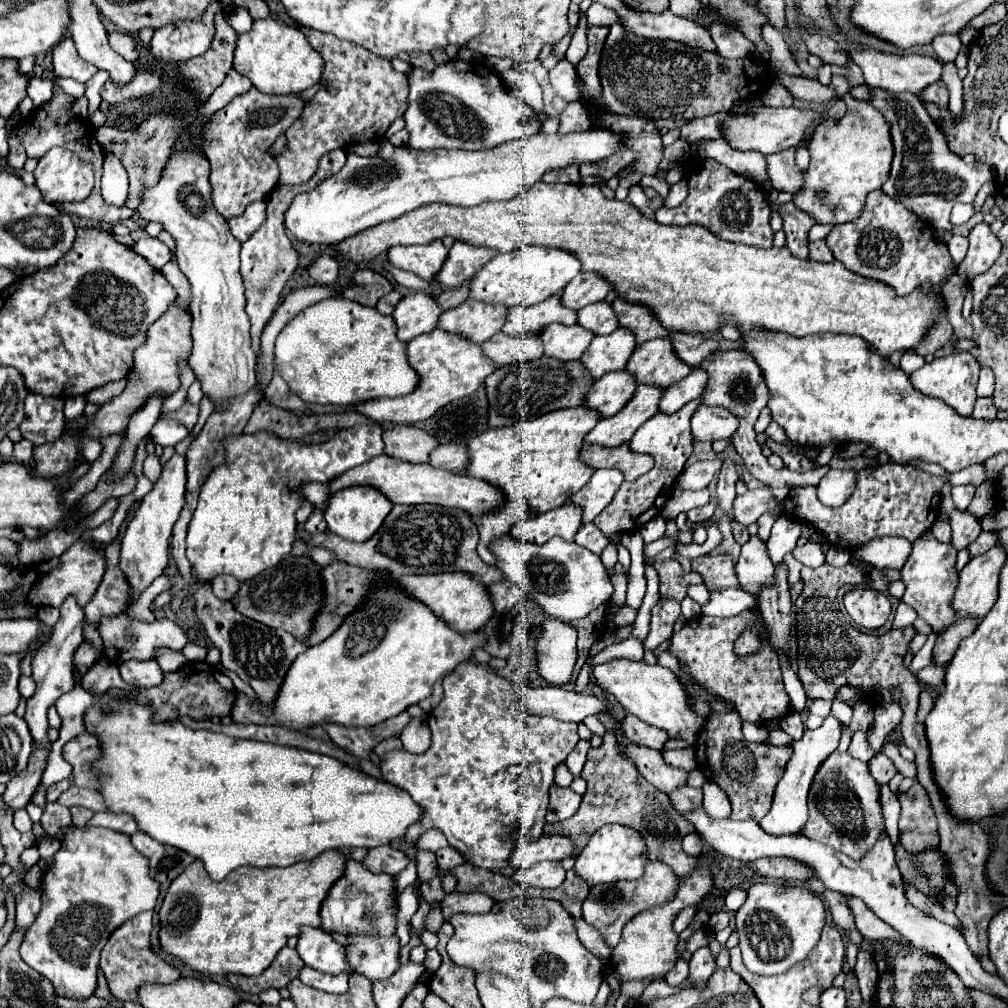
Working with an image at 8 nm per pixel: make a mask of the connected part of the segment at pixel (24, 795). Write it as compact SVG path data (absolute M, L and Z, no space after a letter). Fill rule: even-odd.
M46 747L34 749L34 753L30 755L28 767L20 775L16 775L8 781L8 787L2 795L6 805L10 805L12 809L20 809L20 807L28 805L28 801L32 799L32 795L40 783L40 777L48 765L48 757L50 757L50 751Z

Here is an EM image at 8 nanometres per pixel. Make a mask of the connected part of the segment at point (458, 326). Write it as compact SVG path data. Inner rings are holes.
M466 299L460 307L444 311L438 327L462 333L476 343L484 343L502 329L506 313L508 307L500 307L500 303L476 303L476 299Z

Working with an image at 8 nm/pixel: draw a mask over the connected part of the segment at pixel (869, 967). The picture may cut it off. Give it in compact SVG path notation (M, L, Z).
M859 951L854 968L854 974L858 979L858 986L863 1000L871 1000L876 993L878 982L878 970L872 954L867 951Z

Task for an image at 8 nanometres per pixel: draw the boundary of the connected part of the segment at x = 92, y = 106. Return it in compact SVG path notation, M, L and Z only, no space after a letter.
M98 71L90 81L86 81L86 97L88 97L88 117L84 117L86 121L90 121L90 115L98 109L100 105L100 89L102 85L108 81L108 71Z

